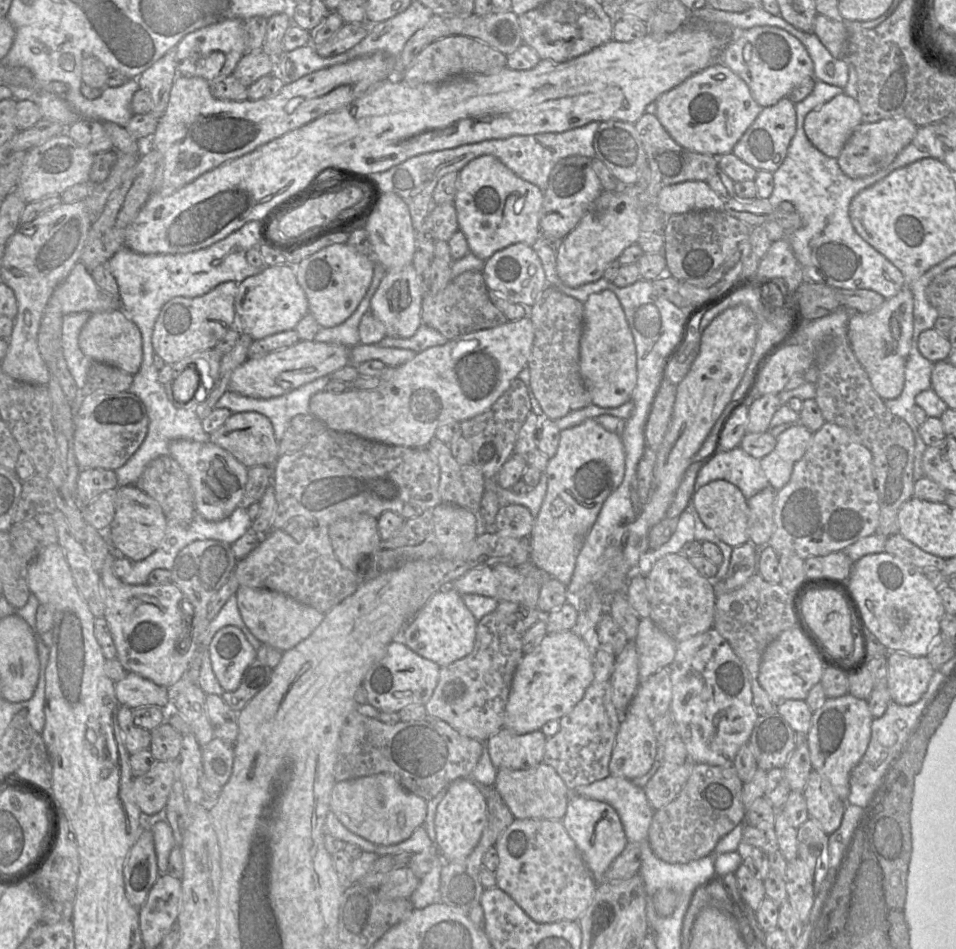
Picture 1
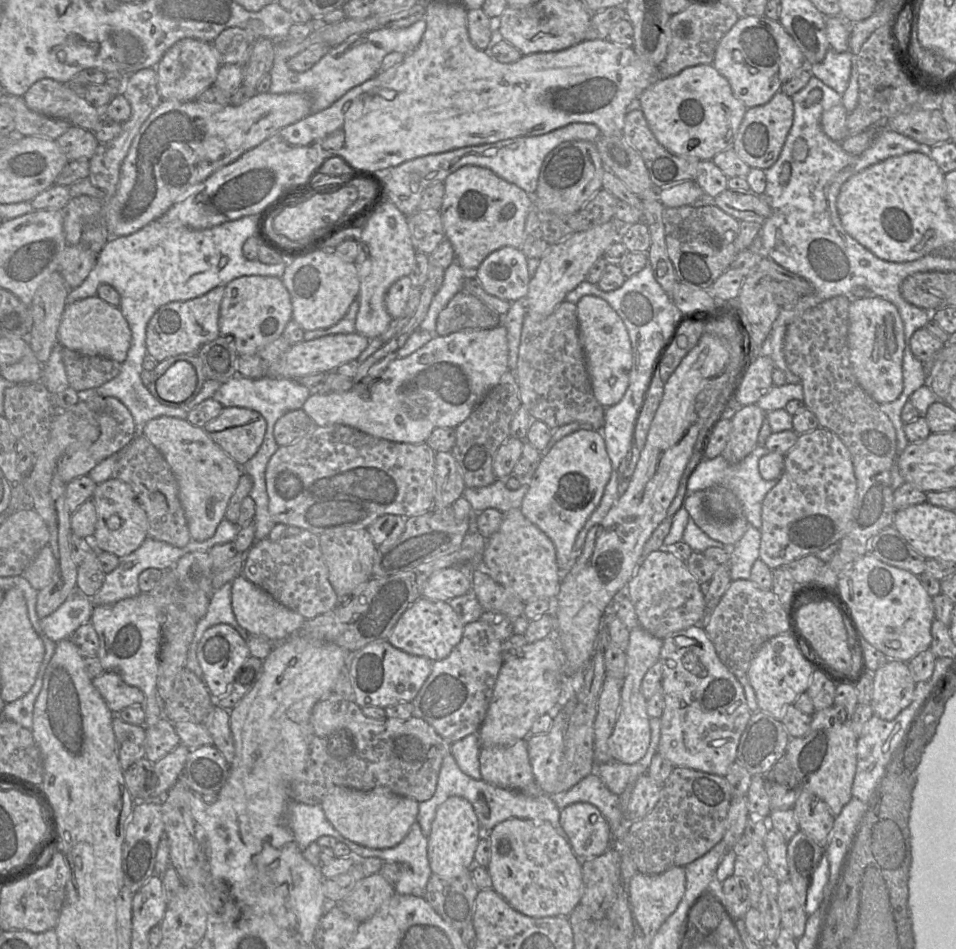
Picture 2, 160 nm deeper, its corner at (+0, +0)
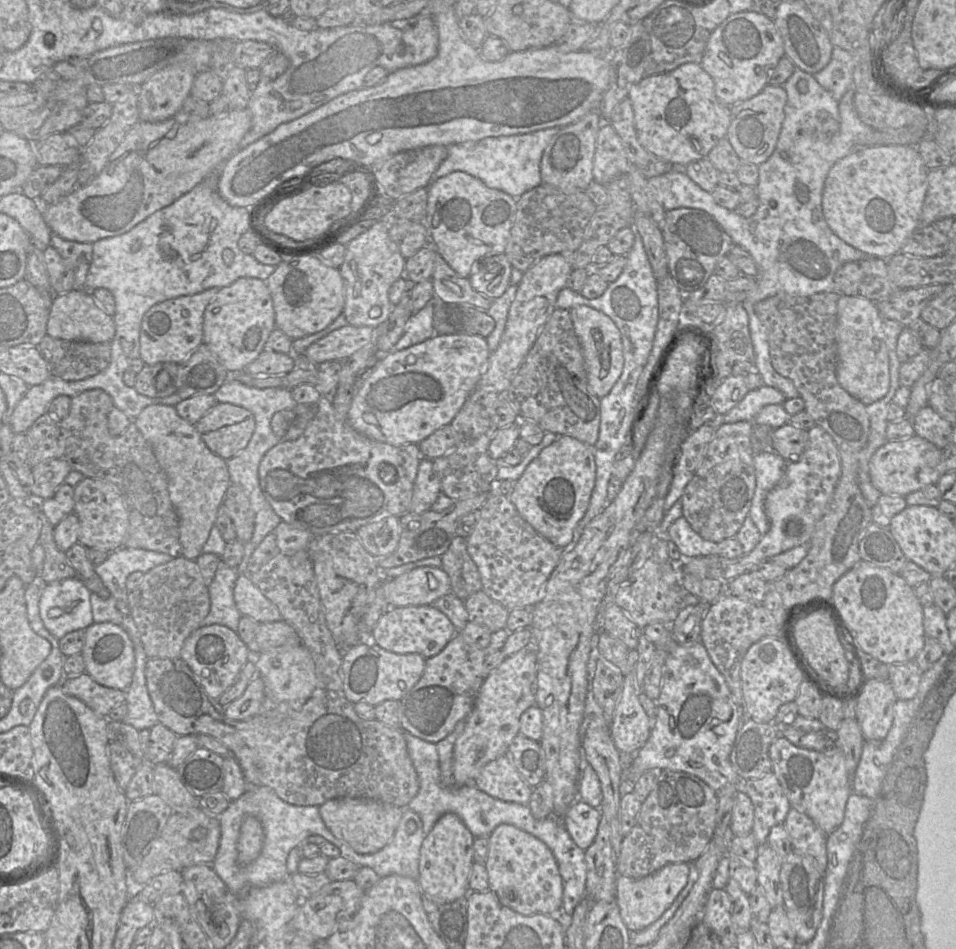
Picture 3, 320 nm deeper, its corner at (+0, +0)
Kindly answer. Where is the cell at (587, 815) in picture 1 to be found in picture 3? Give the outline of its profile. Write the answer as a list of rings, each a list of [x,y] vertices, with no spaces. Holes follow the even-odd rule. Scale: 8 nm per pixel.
[[[575,801],[563,817],[563,823],[576,845],[588,849],[597,835],[602,814],[584,801]]]

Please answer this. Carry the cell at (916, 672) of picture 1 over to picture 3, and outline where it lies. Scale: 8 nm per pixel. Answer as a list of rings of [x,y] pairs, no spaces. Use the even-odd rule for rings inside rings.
[[[889,681],[868,682],[856,703],[856,720],[865,741],[880,741],[887,736],[897,700]]]

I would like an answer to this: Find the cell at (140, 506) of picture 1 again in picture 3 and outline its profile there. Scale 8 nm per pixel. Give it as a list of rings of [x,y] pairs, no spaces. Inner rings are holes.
[[[85,477],[74,486],[74,502],[73,513],[76,514],[80,523],[78,538],[80,544],[106,552],[124,547],[129,528],[128,512],[119,490],[113,483]]]

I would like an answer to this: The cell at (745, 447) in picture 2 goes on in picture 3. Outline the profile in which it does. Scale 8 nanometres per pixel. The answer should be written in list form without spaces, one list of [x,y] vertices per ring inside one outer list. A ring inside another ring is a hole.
[[[754,421],[725,423],[715,430],[705,455],[681,496],[683,517],[703,539],[718,543],[736,537],[747,517],[756,486],[752,432]]]

